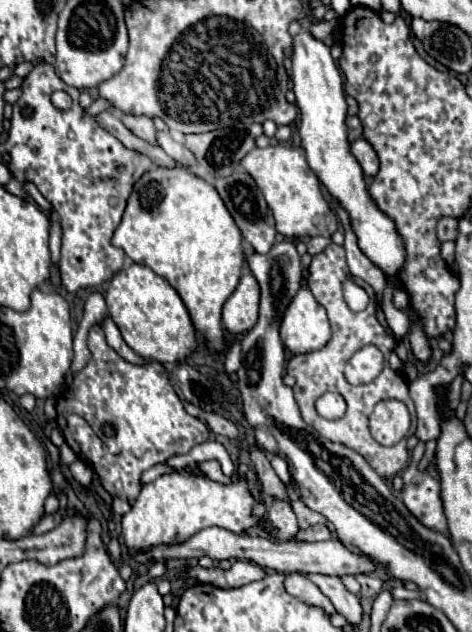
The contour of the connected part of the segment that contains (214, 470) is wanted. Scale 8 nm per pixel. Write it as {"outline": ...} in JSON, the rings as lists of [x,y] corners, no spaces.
{"outline":[[[217,460],[197,462],[195,466],[197,466],[201,472],[205,472],[209,478],[217,480],[217,482],[223,482],[223,484],[229,484],[229,482],[231,482],[231,480],[229,480],[229,476],[225,476],[225,474],[221,472],[221,466],[219,466],[219,462],[217,462]]]}

